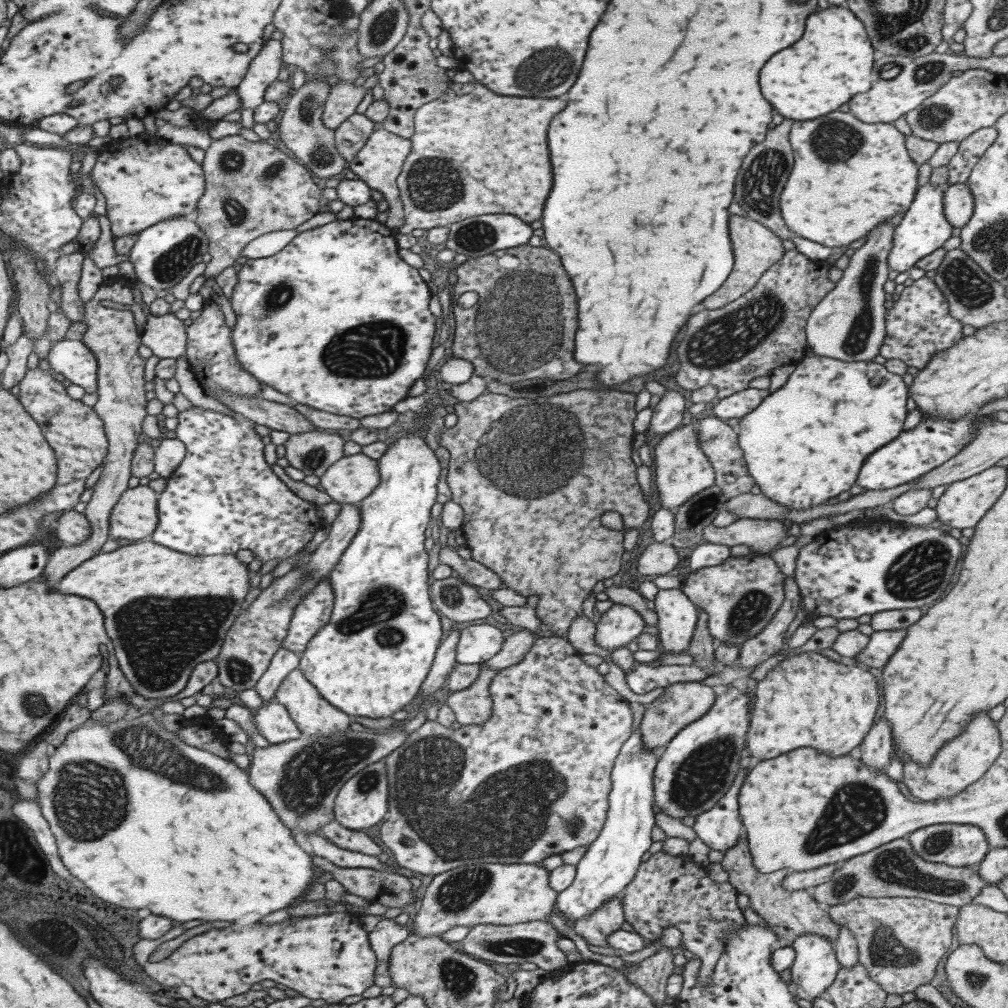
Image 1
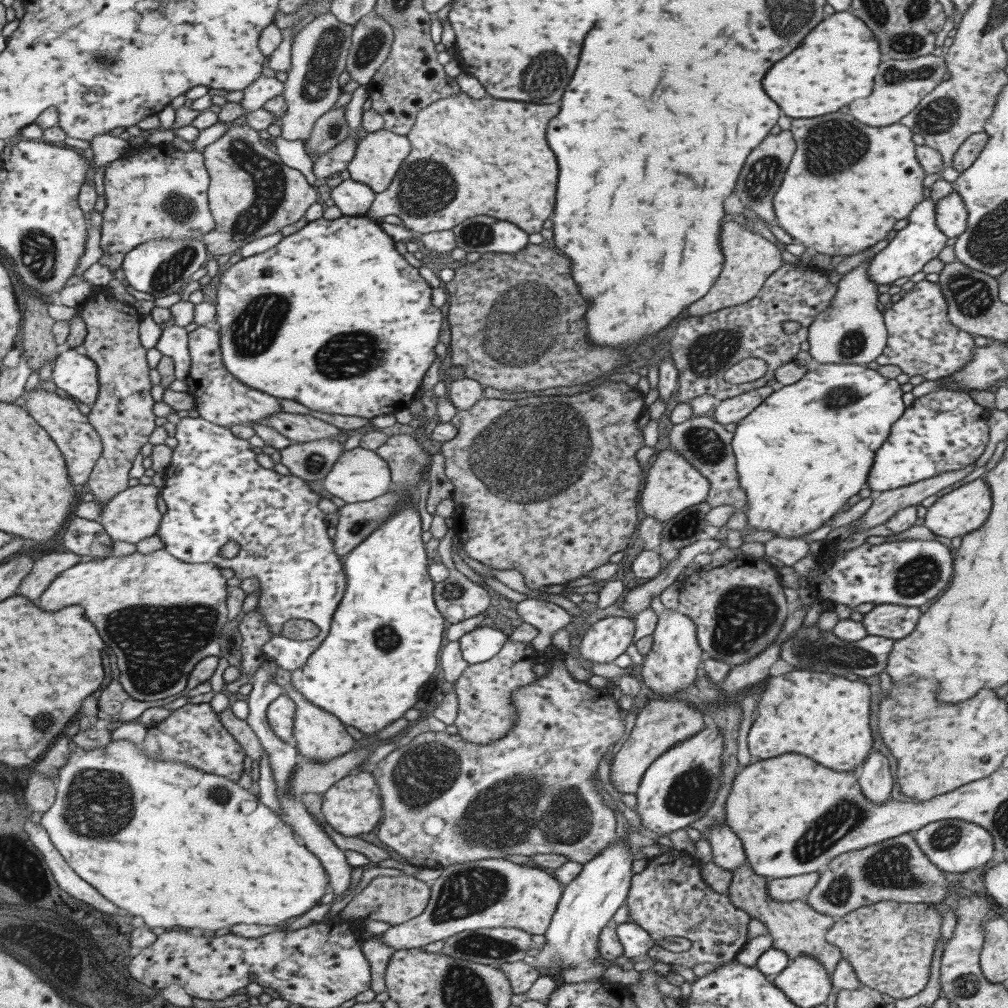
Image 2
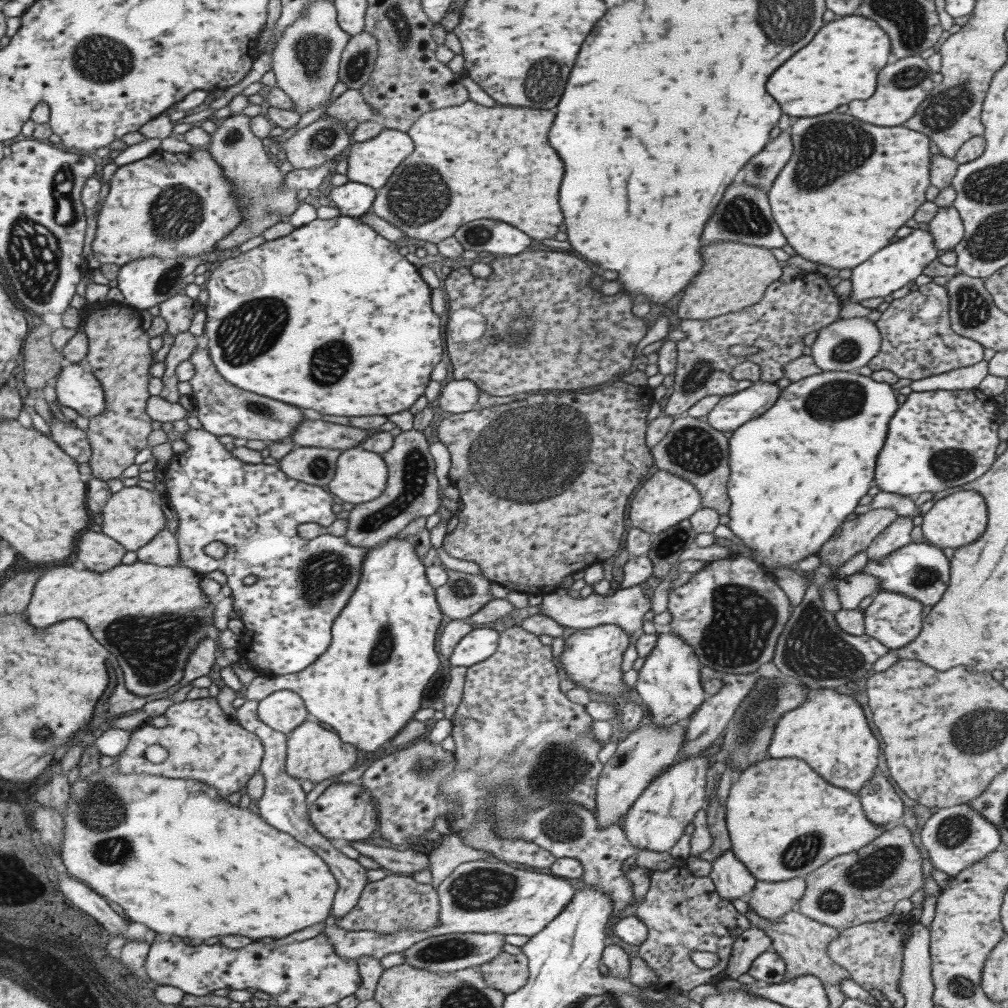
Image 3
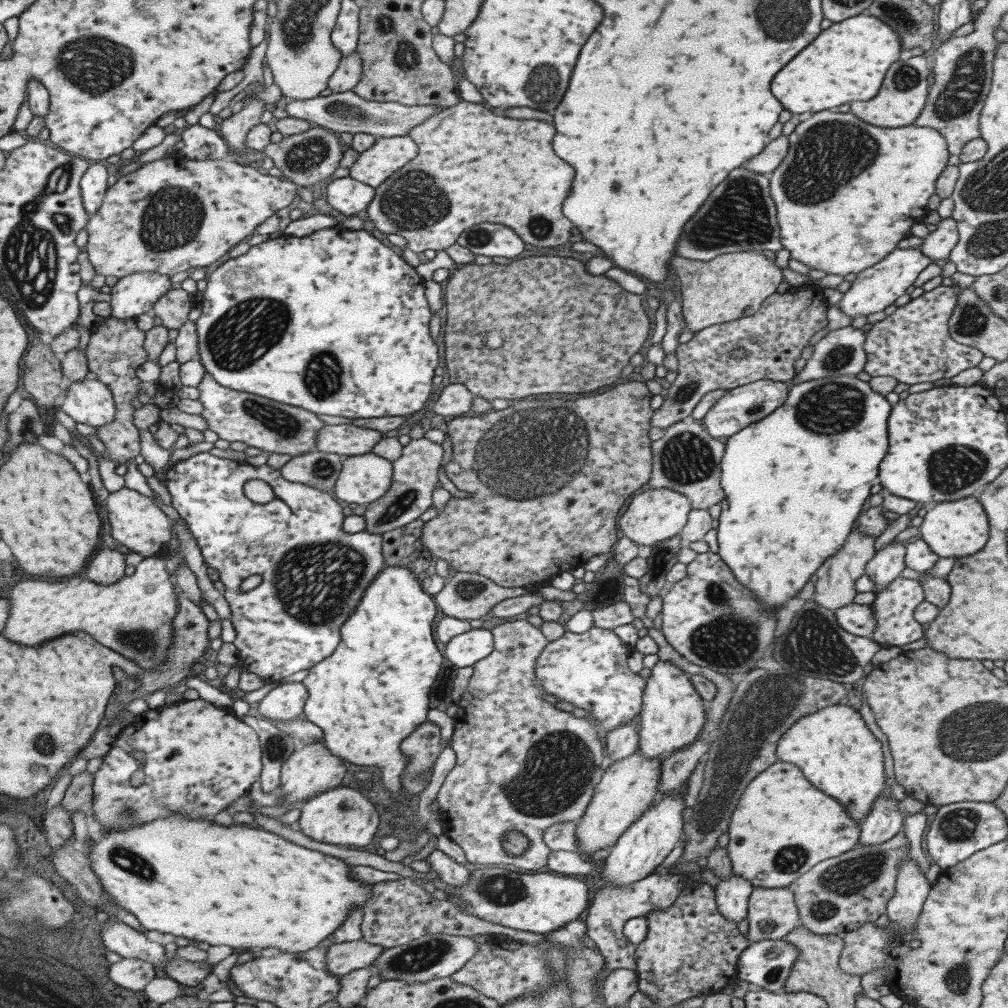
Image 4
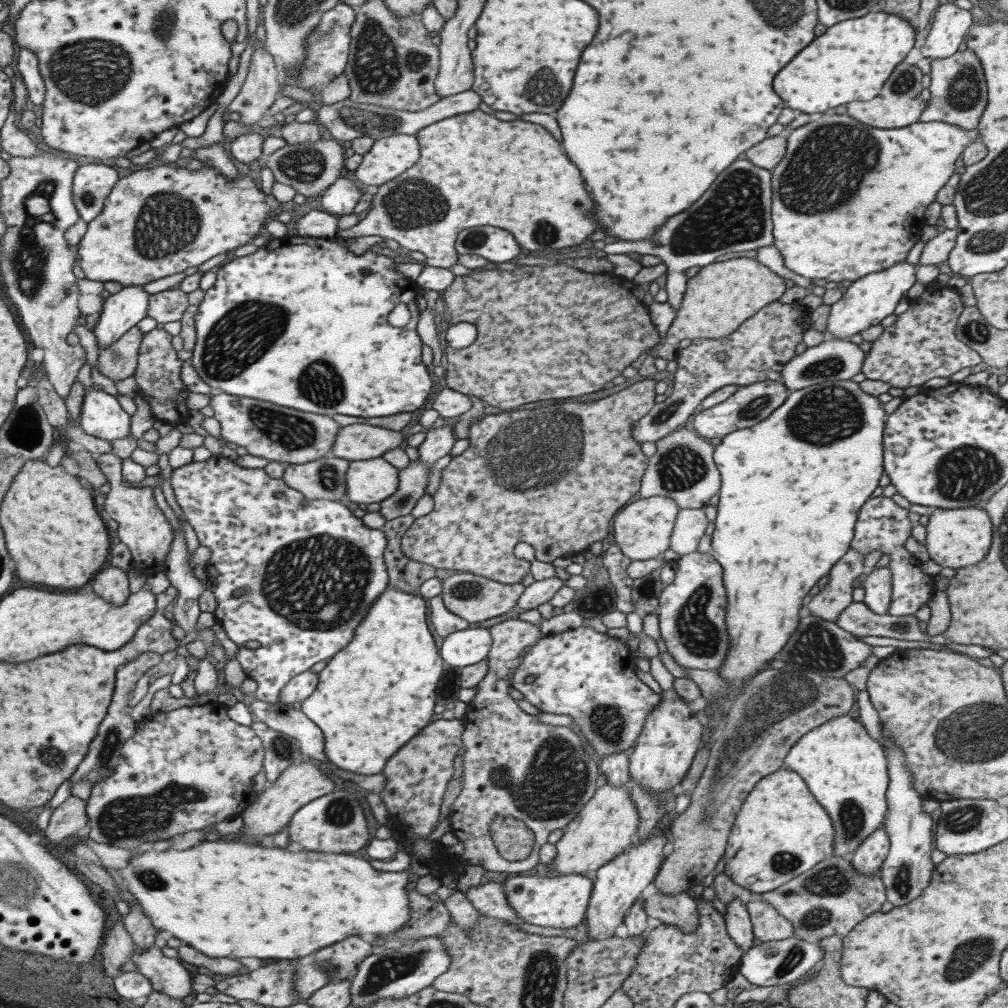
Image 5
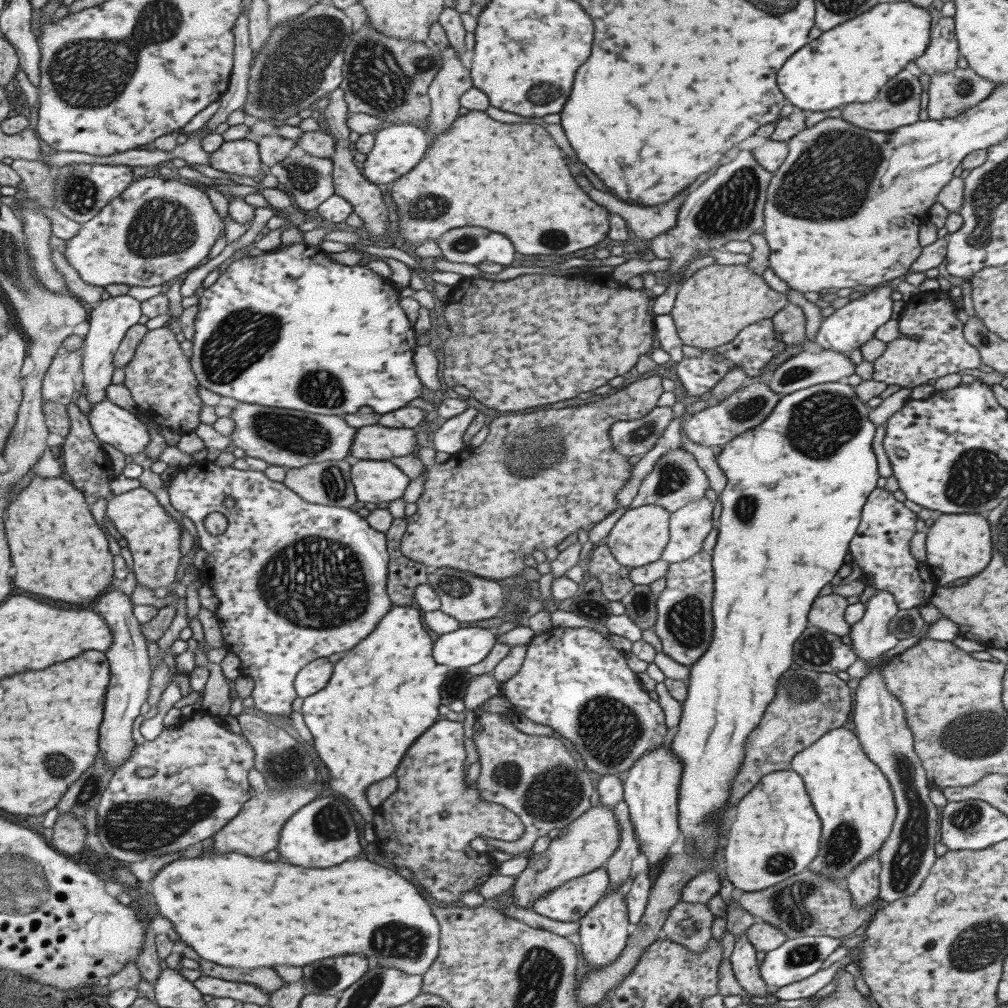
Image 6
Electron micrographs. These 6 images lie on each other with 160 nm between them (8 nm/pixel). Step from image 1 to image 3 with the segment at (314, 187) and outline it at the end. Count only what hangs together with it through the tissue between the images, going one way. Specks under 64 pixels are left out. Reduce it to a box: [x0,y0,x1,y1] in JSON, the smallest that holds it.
[206,115,299,249]

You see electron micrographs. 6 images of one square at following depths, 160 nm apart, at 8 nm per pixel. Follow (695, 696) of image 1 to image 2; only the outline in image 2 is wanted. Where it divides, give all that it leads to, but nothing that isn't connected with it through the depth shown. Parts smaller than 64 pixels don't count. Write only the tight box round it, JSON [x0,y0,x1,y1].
[609,698,704,794]

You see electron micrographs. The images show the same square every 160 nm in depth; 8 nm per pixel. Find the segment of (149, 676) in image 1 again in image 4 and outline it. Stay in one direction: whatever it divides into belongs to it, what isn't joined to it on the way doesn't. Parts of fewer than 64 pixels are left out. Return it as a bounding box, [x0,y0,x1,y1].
[2,557,177,671]

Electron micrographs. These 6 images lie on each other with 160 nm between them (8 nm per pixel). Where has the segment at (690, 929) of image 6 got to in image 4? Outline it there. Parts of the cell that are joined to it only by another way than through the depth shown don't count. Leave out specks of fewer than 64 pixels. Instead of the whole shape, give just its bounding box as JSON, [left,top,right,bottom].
[585,874,689,998]

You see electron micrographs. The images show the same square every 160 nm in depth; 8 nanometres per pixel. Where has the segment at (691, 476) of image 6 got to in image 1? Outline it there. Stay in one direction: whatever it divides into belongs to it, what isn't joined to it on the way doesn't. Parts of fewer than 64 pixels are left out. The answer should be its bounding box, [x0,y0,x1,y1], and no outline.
[699,418,786,554]

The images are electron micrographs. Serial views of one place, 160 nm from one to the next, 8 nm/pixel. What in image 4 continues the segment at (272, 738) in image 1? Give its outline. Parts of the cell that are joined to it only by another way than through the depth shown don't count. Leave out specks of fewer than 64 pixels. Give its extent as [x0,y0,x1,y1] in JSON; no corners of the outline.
[253,681,307,722]

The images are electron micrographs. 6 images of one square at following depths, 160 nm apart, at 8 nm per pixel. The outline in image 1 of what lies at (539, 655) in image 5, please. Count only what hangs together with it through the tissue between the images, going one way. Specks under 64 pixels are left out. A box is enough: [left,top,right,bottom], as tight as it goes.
[594,603,646,652]

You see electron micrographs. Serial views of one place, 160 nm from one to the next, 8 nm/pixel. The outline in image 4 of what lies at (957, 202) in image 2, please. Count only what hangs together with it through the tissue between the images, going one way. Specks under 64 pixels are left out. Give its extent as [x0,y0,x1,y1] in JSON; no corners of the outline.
[920,216,958,260]

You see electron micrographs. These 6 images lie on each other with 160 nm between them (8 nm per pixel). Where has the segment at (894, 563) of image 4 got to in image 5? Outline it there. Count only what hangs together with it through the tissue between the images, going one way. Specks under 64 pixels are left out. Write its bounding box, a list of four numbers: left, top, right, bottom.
[862,566,890,614]

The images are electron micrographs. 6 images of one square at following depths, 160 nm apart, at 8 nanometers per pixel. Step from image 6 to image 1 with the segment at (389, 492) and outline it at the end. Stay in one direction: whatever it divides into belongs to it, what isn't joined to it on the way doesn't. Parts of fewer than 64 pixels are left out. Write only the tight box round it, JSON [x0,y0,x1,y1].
[319,454,379,504]

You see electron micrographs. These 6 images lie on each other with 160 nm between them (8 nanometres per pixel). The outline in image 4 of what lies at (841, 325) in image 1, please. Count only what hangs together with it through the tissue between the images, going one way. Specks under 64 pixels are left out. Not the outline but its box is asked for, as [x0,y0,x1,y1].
[797,326,866,383]

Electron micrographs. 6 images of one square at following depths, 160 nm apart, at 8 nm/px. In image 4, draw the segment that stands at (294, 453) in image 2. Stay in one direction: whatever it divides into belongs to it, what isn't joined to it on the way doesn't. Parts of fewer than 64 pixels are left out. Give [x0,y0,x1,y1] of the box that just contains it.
[278,450,345,491]

